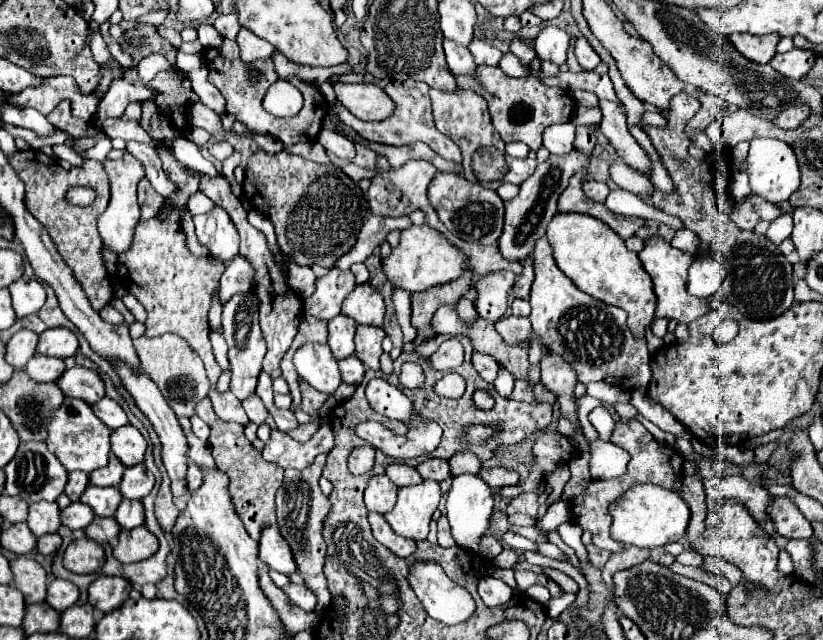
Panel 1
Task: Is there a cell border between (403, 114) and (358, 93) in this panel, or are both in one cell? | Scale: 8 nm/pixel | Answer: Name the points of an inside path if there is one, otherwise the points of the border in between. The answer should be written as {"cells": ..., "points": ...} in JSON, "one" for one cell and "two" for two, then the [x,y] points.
{"cells":"two","points":[[337,101],[359,120],[381,121],[389,117],[390,113],[393,113],[394,110],[394,102],[386,95],[383,89]]}

